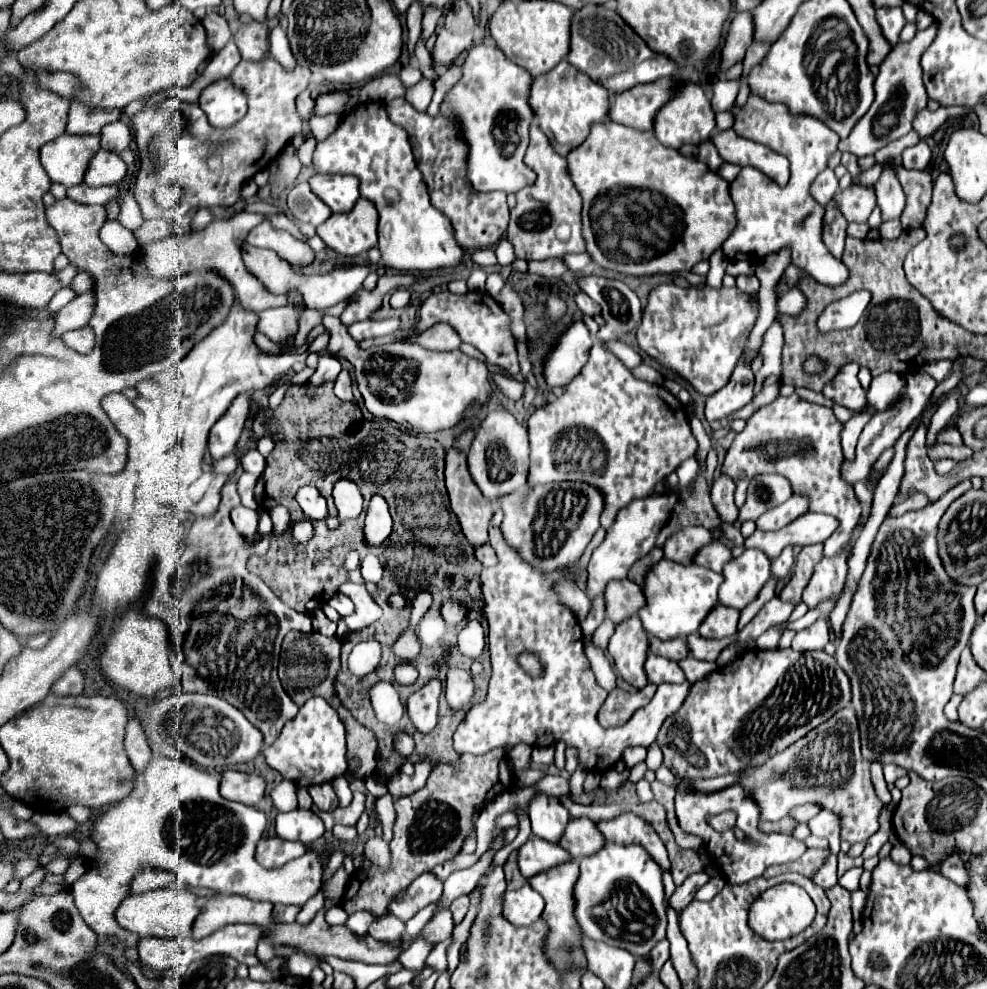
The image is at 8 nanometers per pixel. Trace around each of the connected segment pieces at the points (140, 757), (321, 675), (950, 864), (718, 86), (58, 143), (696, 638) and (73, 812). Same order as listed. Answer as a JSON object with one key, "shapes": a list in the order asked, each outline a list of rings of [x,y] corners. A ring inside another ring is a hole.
{"shapes":[[[[134,716],[126,725],[124,746],[132,766],[136,770],[144,770],[144,764],[148,764],[148,760],[152,758],[146,734],[140,726],[140,720]]],[[[292,630],[290,636],[284,638],[278,674],[284,690],[298,706],[302,706],[312,696],[322,696],[330,704],[340,704],[336,700],[336,690],[334,690],[334,680],[340,670],[340,644],[342,640],[338,636],[326,638],[318,632],[304,634],[304,632]]],[[[954,854],[943,861],[940,865],[940,872],[958,885],[966,886],[970,882],[966,866],[958,854]]],[[[716,80],[714,82],[714,96],[712,96],[712,108],[714,112],[724,112],[730,110],[736,102],[736,96],[740,92],[740,82],[726,82],[726,80]]],[[[62,134],[42,146],[42,166],[52,182],[76,186],[84,180],[90,158],[100,150],[98,136]]],[[[692,634],[692,636],[688,636],[688,646],[690,646],[694,658],[714,662],[714,660],[718,658],[718,654],[720,654],[728,644],[732,644],[734,640],[736,640],[736,636],[724,638],[724,640],[706,640],[706,638],[702,638],[700,634]]],[[[72,806],[72,808],[68,808],[66,810],[68,812],[68,816],[72,818],[72,820],[76,820],[76,822],[86,822],[88,818],[90,818],[90,808],[84,808],[84,806]]]]}

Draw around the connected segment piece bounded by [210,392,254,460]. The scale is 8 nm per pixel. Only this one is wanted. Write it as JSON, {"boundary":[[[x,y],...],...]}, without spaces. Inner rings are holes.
{"boundary":[[[252,392],[238,394],[226,414],[210,430],[210,454],[214,460],[220,460],[234,452],[236,442],[242,434],[242,428],[252,410]]]}

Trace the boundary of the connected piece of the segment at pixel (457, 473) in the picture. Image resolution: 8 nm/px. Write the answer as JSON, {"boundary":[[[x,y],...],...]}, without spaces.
{"boundary":[[[448,448],[444,474],[446,474],[446,488],[450,494],[450,506],[452,506],[454,514],[458,516],[458,522],[462,526],[462,534],[466,536],[466,540],[472,546],[486,544],[488,542],[488,526],[494,516],[494,508],[492,508],[492,502],[488,498],[484,498],[484,494],[480,494],[480,488],[472,482],[472,476],[468,474],[468,466],[466,466],[466,454],[462,450]]]}

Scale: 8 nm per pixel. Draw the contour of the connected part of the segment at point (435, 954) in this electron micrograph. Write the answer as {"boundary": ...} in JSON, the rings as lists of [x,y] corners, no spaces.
{"boundary":[[[452,936],[436,945],[425,962],[425,967],[431,967],[437,972],[447,969],[447,949],[452,943]]]}

